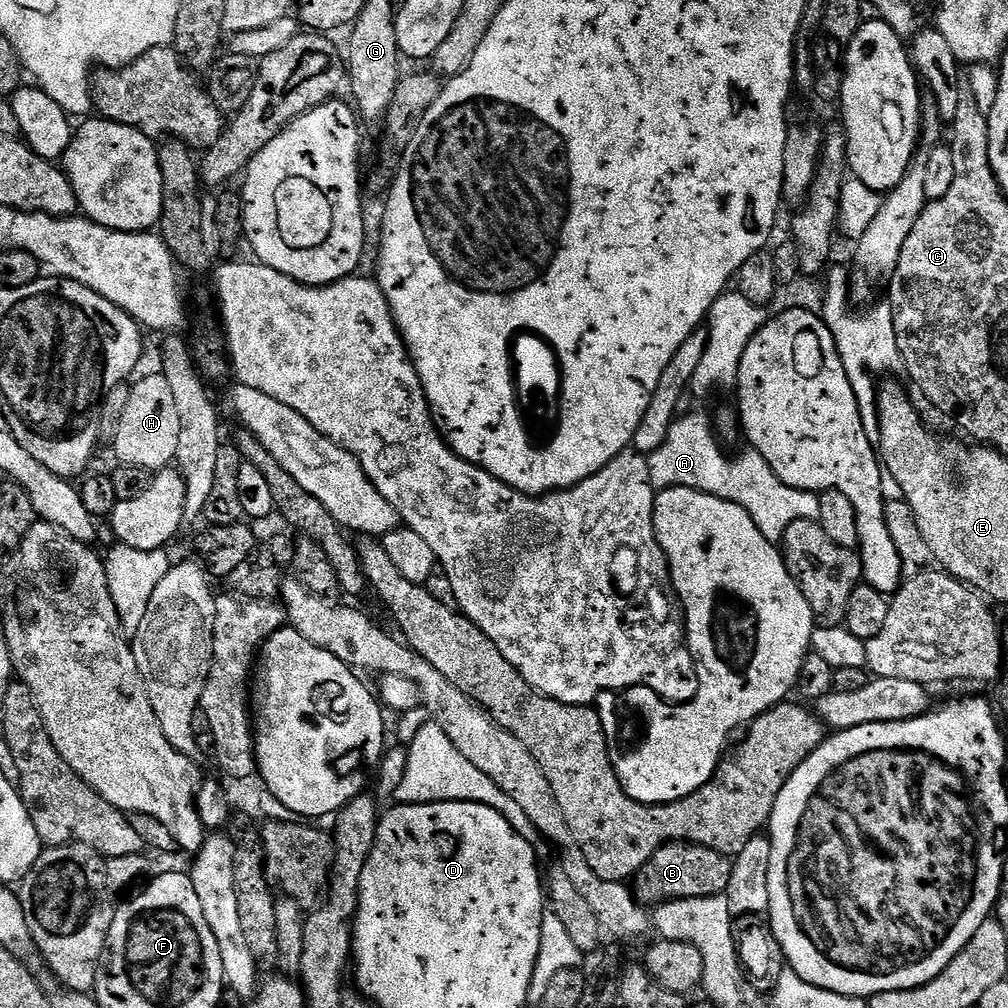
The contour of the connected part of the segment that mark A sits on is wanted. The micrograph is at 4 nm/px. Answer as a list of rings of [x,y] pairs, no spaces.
[[[683,416],[672,421],[666,442],[648,456],[653,489],[693,488],[734,502],[754,518],[754,526],[758,526],[764,537],[773,542],[783,541],[786,530],[794,522],[818,521],[820,498],[817,493],[803,492],[783,484],[778,474],[770,470],[766,458],[755,450],[742,453],[740,460],[731,460],[720,449],[717,429],[709,417],[707,420],[704,416]]]

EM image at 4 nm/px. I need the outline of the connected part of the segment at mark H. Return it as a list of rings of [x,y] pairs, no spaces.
[[[156,374],[156,376],[142,377],[131,387],[130,402],[127,403],[126,410],[122,413],[114,437],[119,463],[149,470],[169,467],[176,459],[180,433],[178,405],[174,403],[170,382],[166,382],[163,374]]]

